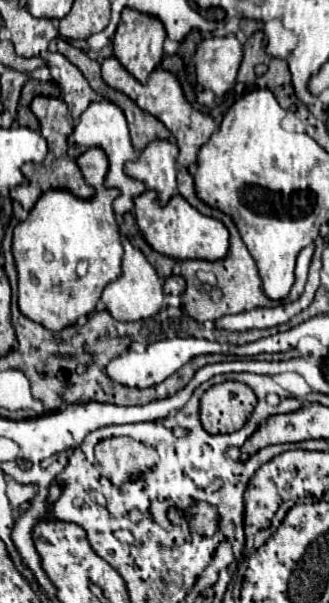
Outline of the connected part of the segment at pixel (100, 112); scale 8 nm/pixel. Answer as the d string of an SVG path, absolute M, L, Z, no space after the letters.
M101 100L97 104L91 104L83 114L81 114L81 122L79 126L75 126L73 134L71 134L71 146L69 146L69 156L71 158L77 158L81 156L83 152L87 152L89 148L101 148L105 150L107 158L109 158L109 172L107 172L107 178L105 178L105 186L107 188L117 188L121 190L121 196L113 202L113 210L117 216L123 216L127 214L129 210L133 210L133 198L141 196L147 188L145 184L141 184L139 180L133 180L129 176L125 176L123 172L123 164L127 160L135 160L137 154L131 146L131 138L129 138L129 128L127 128L127 120L125 120L125 114L121 112L119 106L107 102L107 100Z

